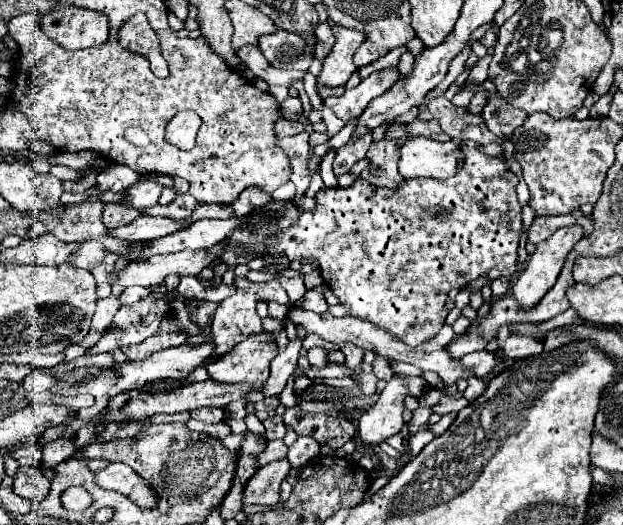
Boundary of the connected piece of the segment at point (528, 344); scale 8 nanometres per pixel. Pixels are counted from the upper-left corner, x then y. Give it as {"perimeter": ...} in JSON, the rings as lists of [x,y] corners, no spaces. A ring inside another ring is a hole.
{"perimeter":[[[511,335],[503,347],[503,353],[513,359],[523,359],[529,355],[539,355],[543,351],[543,343],[535,337],[521,337],[521,335]]]}

